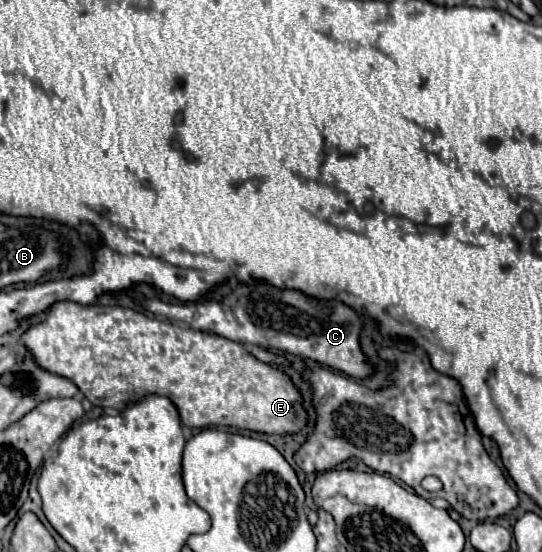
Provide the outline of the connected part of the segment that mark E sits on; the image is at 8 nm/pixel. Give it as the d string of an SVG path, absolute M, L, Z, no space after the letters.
M58 301L48 307L46 319L42 323L36 323L24 331L20 341L28 347L38 367L70 379L74 385L78 385L84 397L98 407L112 407L122 411L132 401L154 393L168 397L176 405L182 425L192 429L222 425L256 433L296 433L306 425L302 397L294 389L290 377L254 359L240 343L212 333L162 323L126 307L84 307L72 301Z

